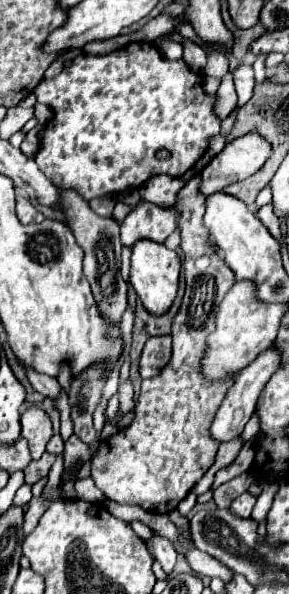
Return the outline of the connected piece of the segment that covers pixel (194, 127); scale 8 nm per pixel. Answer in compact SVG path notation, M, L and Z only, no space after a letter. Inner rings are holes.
M133 42L105 56L79 54L57 78L43 80L35 88L35 94L37 102L55 110L53 120L43 130L35 162L55 186L73 188L85 200L111 196L125 188L139 188L153 174L185 174L205 152L207 140L221 130L221 120L211 110L215 96L203 92L201 76L191 72L183 60L171 62L163 58L149 42ZM159 148L169 150L171 158L157 160L155 152Z

